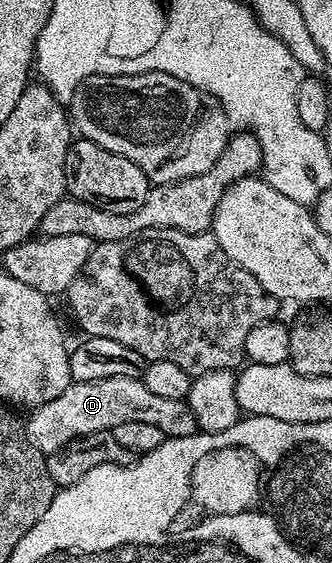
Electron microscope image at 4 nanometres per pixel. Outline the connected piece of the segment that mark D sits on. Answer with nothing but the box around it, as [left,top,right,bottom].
[25,377,197,455]

